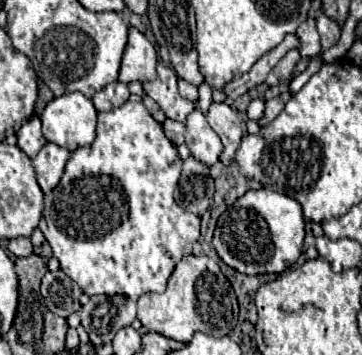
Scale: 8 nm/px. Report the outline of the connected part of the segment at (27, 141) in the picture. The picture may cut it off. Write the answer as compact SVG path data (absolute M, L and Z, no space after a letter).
M32 115L28 119L28 123L24 123L16 135L18 135L18 147L30 159L36 157L36 153L46 145L46 139L44 139L44 135L40 131L40 119L38 119L38 115Z

